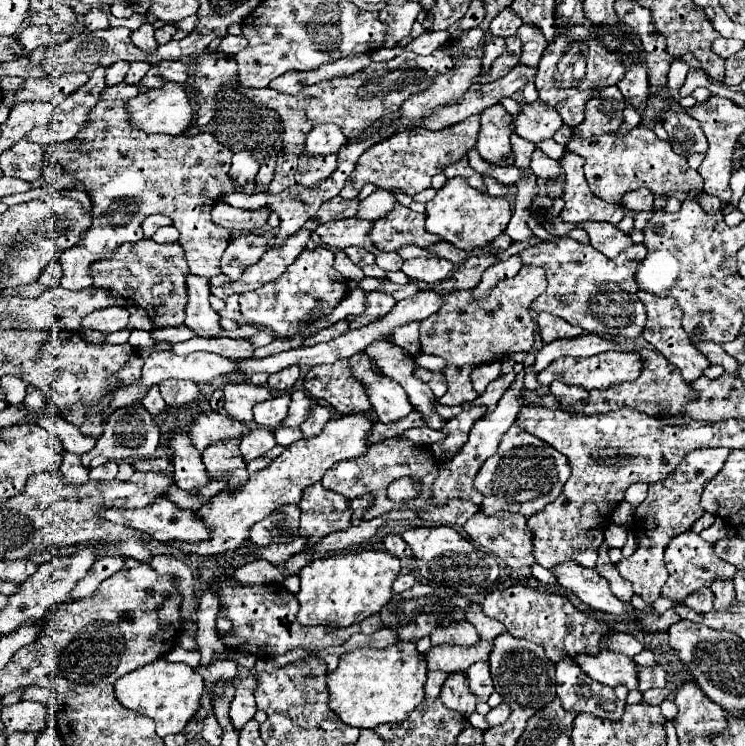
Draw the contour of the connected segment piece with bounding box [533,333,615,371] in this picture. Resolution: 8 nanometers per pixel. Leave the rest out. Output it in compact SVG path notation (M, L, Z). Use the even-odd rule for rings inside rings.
M583 333L579 337L573 339L557 339L549 345L543 345L543 349L539 349L537 359L535 359L535 371L543 371L551 361L565 357L565 355L573 355L573 357L591 357L591 355L599 355L605 351L615 349L615 343L593 335L593 333Z

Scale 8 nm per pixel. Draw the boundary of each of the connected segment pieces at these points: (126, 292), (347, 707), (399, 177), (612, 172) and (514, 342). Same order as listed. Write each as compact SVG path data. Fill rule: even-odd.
M141 239L137 243L121 245L113 259L103 259L91 265L93 285L115 289L125 299L131 299L133 305L139 305L147 311L153 327L179 327L185 319L187 291L185 275L189 275L185 251L181 243L159 245L153 239Z
M401 641L387 649L357 649L353 653L343 655L339 667L327 675L329 707L339 715L343 723L359 729L373 729L381 723L401 723L425 699L423 691L425 679L427 679L427 663L413 643Z
M471 115L469 119L445 127L441 131L429 131L429 129L415 129L415 131L401 131L389 139L383 139L381 143L369 147L359 161L357 167L353 169L353 175L345 181L345 187L341 189L343 199L353 199L359 195L359 191L367 185L373 183L379 189L387 191L405 191L407 195L415 195L427 187L431 187L431 177L437 173L443 173L447 165L457 163L467 155L469 149L475 147L477 143L477 133L479 133L479 115Z
M645 125L635 127L621 139L617 139L615 133L597 135L597 139L581 139L573 135L567 143L567 149L585 159L587 183L591 191L607 203L621 205L623 195L639 187L651 189L655 197L665 195L677 197L679 201L695 199L703 191L703 179L695 169L687 165L687 159L677 155L667 141L659 139L653 129Z
M523 267L519 275L497 283L485 299L473 299L471 291L449 293L441 311L421 321L421 351L427 355L445 357L445 377L449 383L447 393L439 399L443 405L471 403L478 394L469 382L473 367L503 359L517 351L531 351L535 323L531 319L531 301L547 287L545 271L541 267Z

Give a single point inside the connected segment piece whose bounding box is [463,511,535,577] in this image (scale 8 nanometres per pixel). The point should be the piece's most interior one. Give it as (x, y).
(506, 534)

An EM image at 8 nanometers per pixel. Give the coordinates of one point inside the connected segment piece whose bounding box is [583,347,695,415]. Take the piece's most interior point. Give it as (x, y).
(659, 386)

